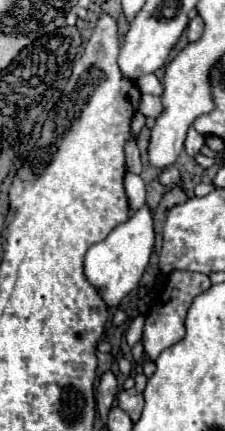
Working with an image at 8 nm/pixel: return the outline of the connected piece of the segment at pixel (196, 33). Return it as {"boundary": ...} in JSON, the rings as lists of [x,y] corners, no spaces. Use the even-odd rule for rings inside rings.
{"boundary":[[[201,17],[191,19],[189,25],[187,25],[187,39],[189,41],[197,41],[201,37],[201,33],[203,33],[203,21],[201,21]]]}

